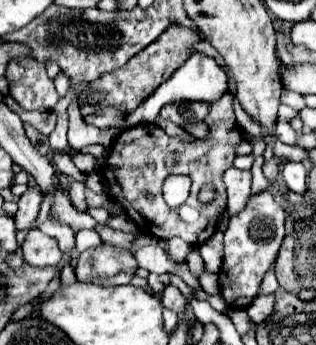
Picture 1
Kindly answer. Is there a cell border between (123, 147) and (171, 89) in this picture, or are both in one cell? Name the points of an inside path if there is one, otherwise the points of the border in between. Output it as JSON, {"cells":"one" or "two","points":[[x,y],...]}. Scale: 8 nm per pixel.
{"cells":"two","points":[[122,129],[135,128],[140,124],[154,123]]}

